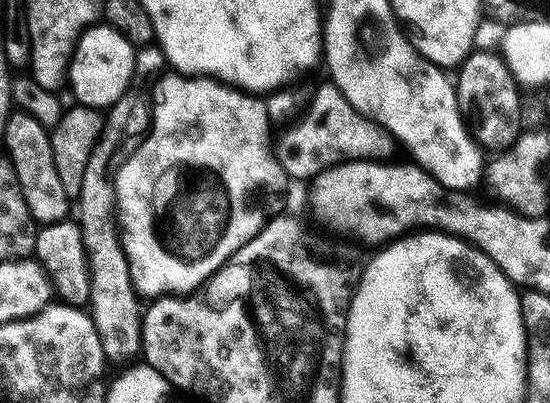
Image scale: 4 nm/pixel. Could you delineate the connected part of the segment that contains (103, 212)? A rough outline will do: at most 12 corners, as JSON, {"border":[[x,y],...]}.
{"border":[[108,108],[75,219],[87,307],[110,364],[141,355],[143,303],[121,244],[113,158],[147,111]]}

